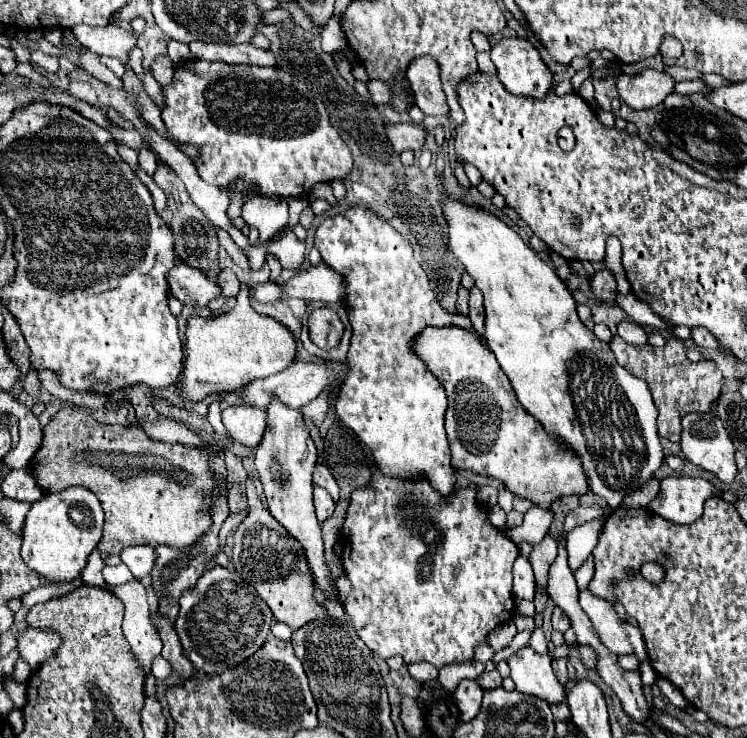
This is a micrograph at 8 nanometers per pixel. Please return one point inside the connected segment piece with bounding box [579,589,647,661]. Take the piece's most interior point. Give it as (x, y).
(622, 637)

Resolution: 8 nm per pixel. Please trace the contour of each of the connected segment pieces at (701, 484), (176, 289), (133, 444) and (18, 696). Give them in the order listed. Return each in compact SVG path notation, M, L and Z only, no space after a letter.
M665 477L649 509L667 521L691 525L703 515L703 503L719 491L699 477Z
M179 265L169 271L169 287L171 293L183 305L207 305L209 301L221 297L221 289L217 281L205 279L205 273L199 269L191 269L189 265Z
M61 409L51 421L43 427L43 441L35 457L31 459L31 471L41 491L55 493L63 491L71 485L87 487L101 501L101 509L105 513L105 529L103 539L97 551L107 555L119 555L129 545L169 545L183 549L195 543L209 527L209 503L211 489L215 485L209 473L211 453L185 445L167 445L163 441L155 441L145 435L141 427L125 427L125 425L103 425L95 421L89 413L81 409Z
M7 681L5 685L7 685L7 693L9 693L9 697L13 699L15 707L17 707L17 709L23 709L23 705L25 705L25 701L27 701L27 695L25 695L25 683Z

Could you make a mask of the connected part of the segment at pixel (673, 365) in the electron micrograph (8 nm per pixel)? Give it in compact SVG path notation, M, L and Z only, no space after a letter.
M615 335L609 345L621 367L625 367L631 375L647 381L647 385L653 393L653 401L659 409L659 417L657 417L659 435L669 441L679 443L681 419L687 413L711 411L713 403L719 399L721 387L725 383L721 371L717 369L717 365L713 361L699 361L699 363L689 361L685 341L681 341L681 339L669 337L665 347L651 347L651 345L633 347L633 345L625 343L619 335Z

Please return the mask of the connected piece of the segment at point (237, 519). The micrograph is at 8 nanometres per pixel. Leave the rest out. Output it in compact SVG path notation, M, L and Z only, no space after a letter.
M247 507L245 511L241 511L241 513L231 513L229 519L223 523L223 529L221 529L221 549L219 549L219 551L225 549L225 539L227 539L227 535L229 535L229 531L235 529L235 527L243 521L243 517L247 515L247 511L249 511L249 507Z

